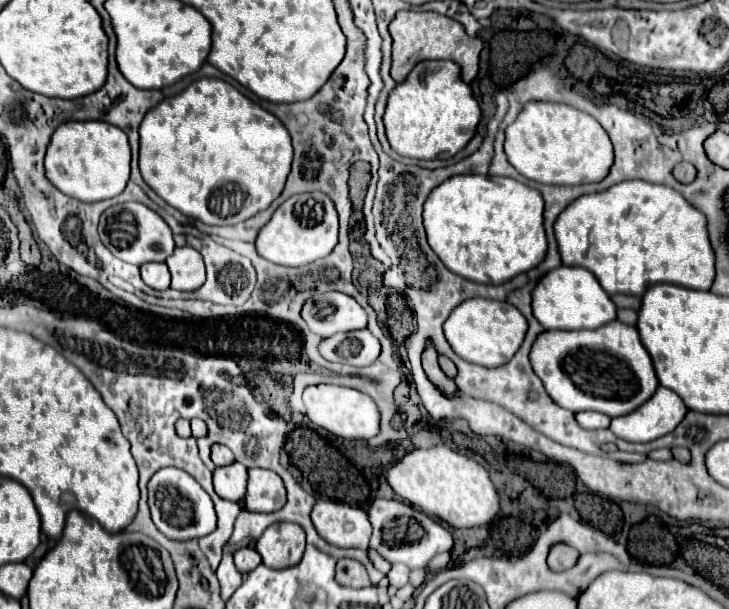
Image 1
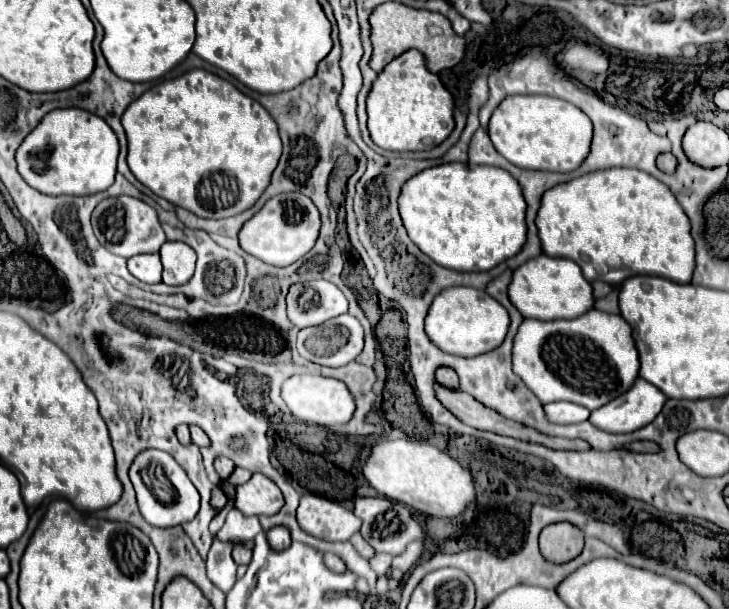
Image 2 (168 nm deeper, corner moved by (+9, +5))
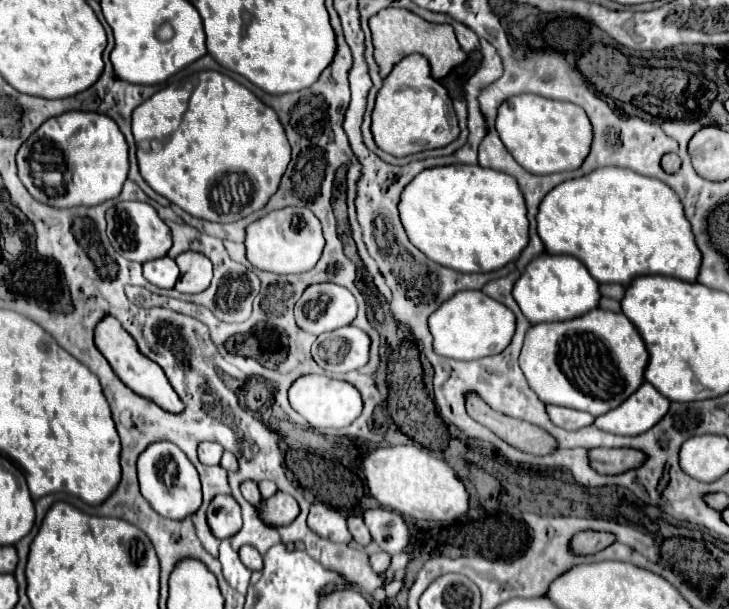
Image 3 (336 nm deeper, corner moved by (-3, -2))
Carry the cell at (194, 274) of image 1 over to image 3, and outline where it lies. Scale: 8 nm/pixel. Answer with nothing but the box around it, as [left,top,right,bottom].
[176,251,212,293]

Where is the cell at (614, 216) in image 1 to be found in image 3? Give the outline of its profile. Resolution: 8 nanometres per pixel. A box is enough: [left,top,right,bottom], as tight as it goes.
[538,167,702,285]

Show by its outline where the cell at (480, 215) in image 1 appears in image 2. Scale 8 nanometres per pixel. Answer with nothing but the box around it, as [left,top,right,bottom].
[400,162,526,272]

